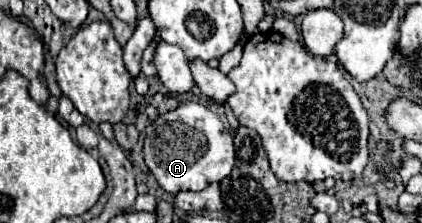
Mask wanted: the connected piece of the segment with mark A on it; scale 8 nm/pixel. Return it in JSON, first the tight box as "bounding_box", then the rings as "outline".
{"bounding_box":[143,102,235,194],"outline":[[[187,102],[167,114],[161,114],[157,120],[153,120],[145,128],[143,158],[145,158],[149,172],[161,184],[161,188],[165,188],[171,194],[177,194],[181,190],[203,190],[213,182],[221,182],[233,170],[235,146],[233,146],[231,132],[223,126],[223,122],[211,110],[207,110],[199,102]]]}

